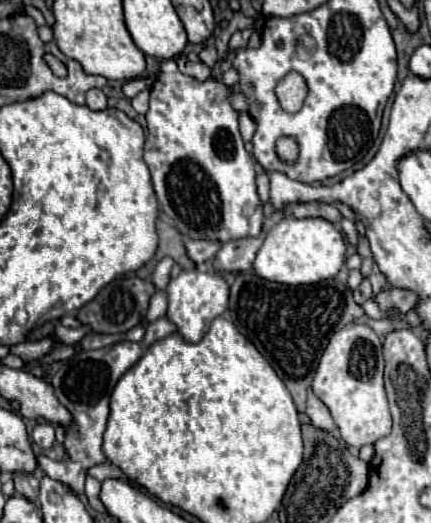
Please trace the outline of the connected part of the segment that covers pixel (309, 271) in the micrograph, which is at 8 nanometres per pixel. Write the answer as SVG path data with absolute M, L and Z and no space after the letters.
M287 216L275 224L263 246L257 252L253 270L257 276L279 284L311 284L335 278L345 262L345 242L341 232L323 218L293 218Z

